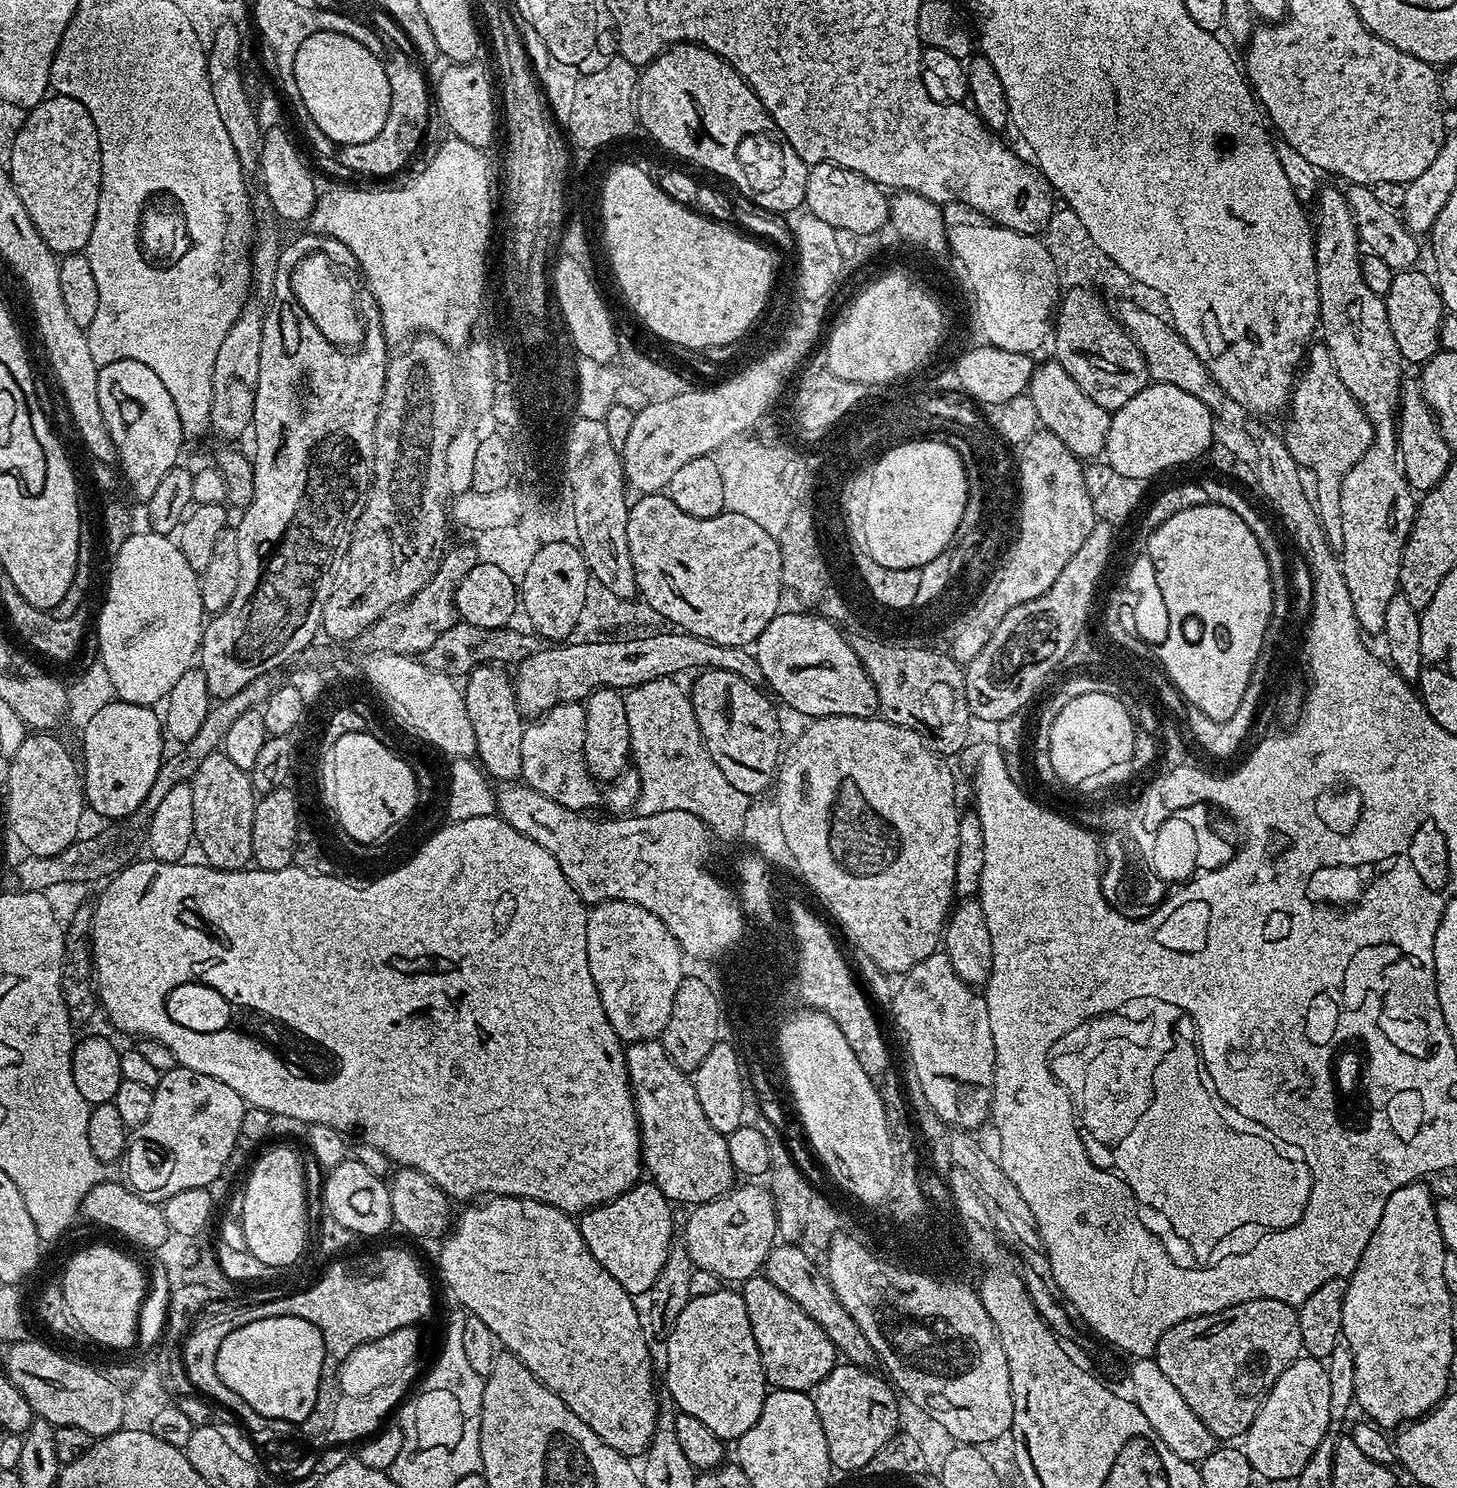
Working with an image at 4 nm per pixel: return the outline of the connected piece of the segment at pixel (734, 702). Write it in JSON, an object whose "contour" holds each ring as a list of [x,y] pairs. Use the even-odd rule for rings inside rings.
{"contour":[[[709,668],[697,676],[700,677],[690,688],[690,697],[694,718],[710,758],[714,758],[718,770],[726,774],[730,786],[742,790],[742,794],[750,798],[759,797],[756,796],[759,792],[773,787],[782,759],[777,705],[767,695],[764,697],[757,685],[736,673]]]}

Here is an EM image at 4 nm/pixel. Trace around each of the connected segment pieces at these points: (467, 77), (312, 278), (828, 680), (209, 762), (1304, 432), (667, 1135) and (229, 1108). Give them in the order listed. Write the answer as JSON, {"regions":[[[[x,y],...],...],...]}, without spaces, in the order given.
{"regions":[[[[480,62],[449,63],[447,67],[440,81],[434,84],[435,107],[436,104],[440,107],[440,116],[455,139],[470,142],[470,146],[481,150],[487,149],[487,144],[496,136],[496,128],[498,132],[498,100],[492,97],[493,77],[492,80],[488,77]]],[[[315,252],[300,260],[289,273],[292,293],[300,308],[314,322],[327,341],[337,347],[356,348],[363,343],[366,326],[358,318],[351,284],[333,268],[331,260],[322,252]]],[[[797,610],[781,611],[766,626],[766,630],[762,630],[762,634],[755,642],[754,653],[764,675],[763,683],[772,687],[771,695],[781,705],[794,707],[795,710],[800,710],[802,714],[811,718],[849,716],[866,720],[879,713],[878,694],[858,658],[858,654],[854,654],[854,650],[850,650],[840,631],[835,624],[824,620],[821,616]]],[[[223,750],[211,753],[202,760],[191,778],[194,790],[194,837],[195,847],[200,847],[203,863],[210,868],[239,872],[252,864],[252,823],[258,799],[252,790],[252,777],[244,772]]],[[[1313,343],[1307,353],[1306,367],[1290,393],[1287,416],[1288,421],[1282,429],[1284,444],[1299,467],[1304,470],[1309,468],[1316,479],[1314,505],[1316,515],[1319,515],[1324,508],[1332,508],[1332,500],[1340,500],[1343,479],[1372,442],[1372,428],[1368,419],[1346,386],[1342,386],[1338,370],[1334,370],[1334,362],[1323,343]]],[[[659,1039],[634,1041],[624,1049],[624,1061],[628,1067],[628,1084],[632,1087],[632,1101],[636,1103],[636,1121],[640,1123],[640,1154],[643,1167],[650,1175],[651,1183],[670,1202],[695,1206],[723,1196],[734,1184],[730,1162],[728,1138],[725,1133],[710,1126],[706,1114],[702,1114],[702,1102],[696,1097],[693,1077],[683,1072],[666,1054]]],[[[177,1066],[161,1075],[152,1093],[154,1107],[150,1110],[150,1118],[146,1118],[142,1126],[131,1129],[122,1157],[122,1165],[128,1171],[127,1187],[145,1200],[163,1202],[182,1190],[207,1188],[214,1178],[225,1175],[230,1154],[242,1140],[240,1127],[246,1105],[238,1090],[230,1090],[226,1082],[218,1082],[218,1078],[210,1078],[210,1074],[198,1074],[198,1070]]]]}

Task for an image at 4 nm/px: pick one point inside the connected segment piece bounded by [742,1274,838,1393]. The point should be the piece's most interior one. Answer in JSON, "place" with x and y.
{"place":[796,1354]}

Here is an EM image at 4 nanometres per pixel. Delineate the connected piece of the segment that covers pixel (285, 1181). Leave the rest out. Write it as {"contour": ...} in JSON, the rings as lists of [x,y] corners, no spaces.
{"contour":[[[272,1148],[256,1160],[248,1181],[242,1186],[242,1208],[239,1214],[244,1231],[244,1247],[248,1252],[277,1270],[288,1268],[304,1252],[308,1240],[308,1196],[304,1193],[304,1168],[300,1160],[288,1148]]]}

